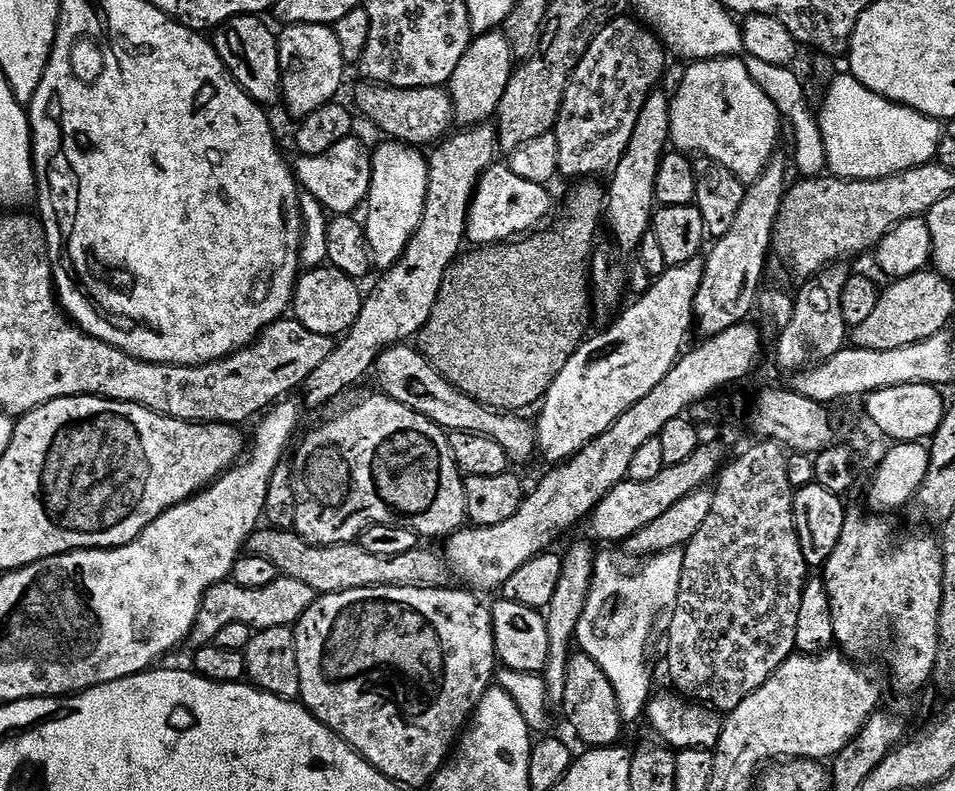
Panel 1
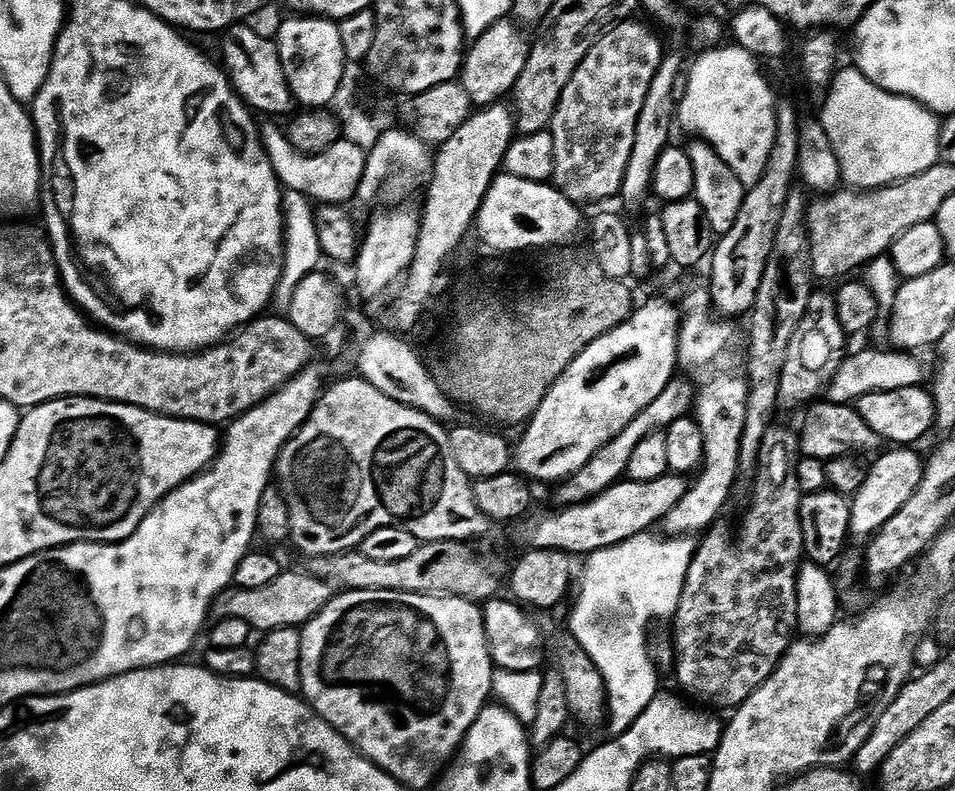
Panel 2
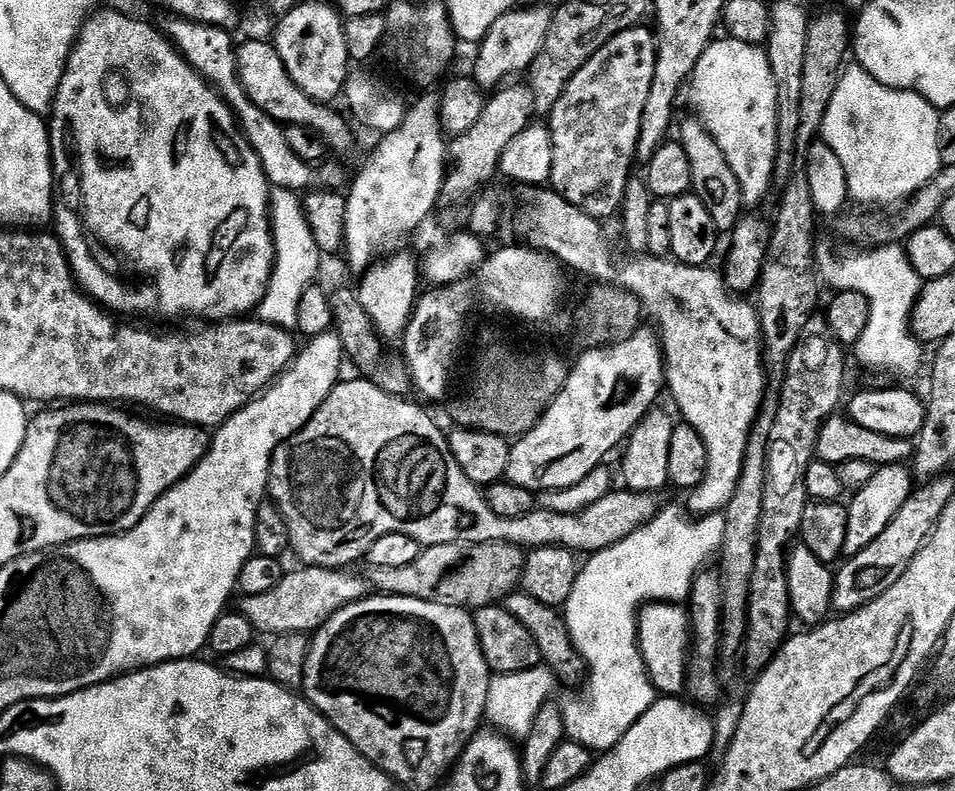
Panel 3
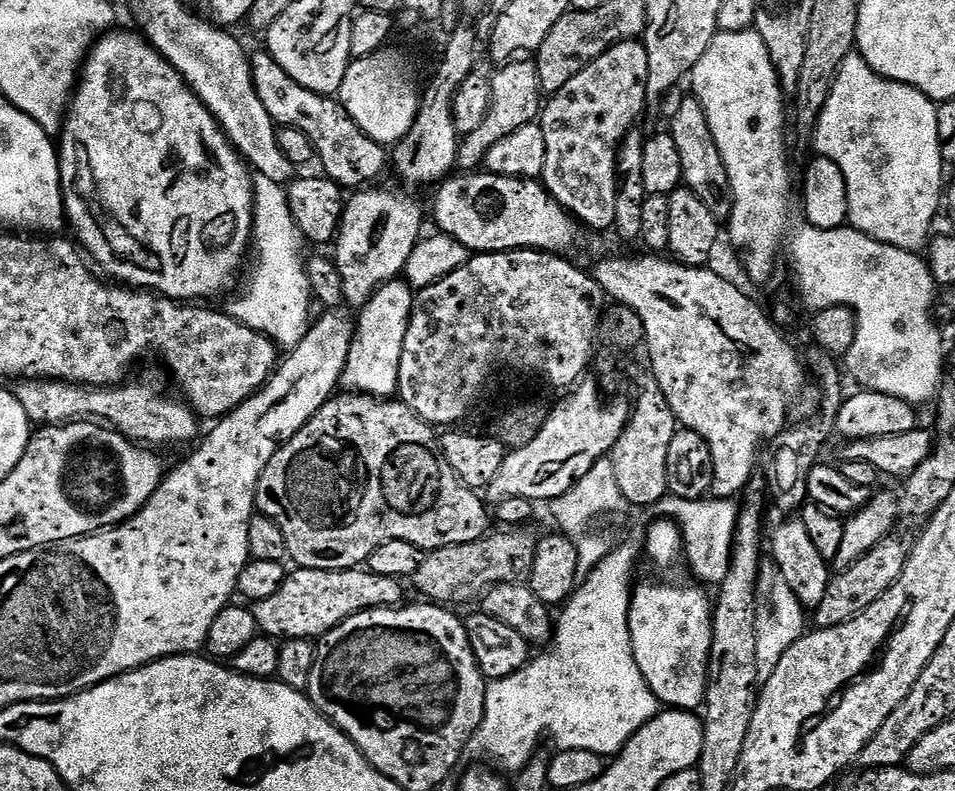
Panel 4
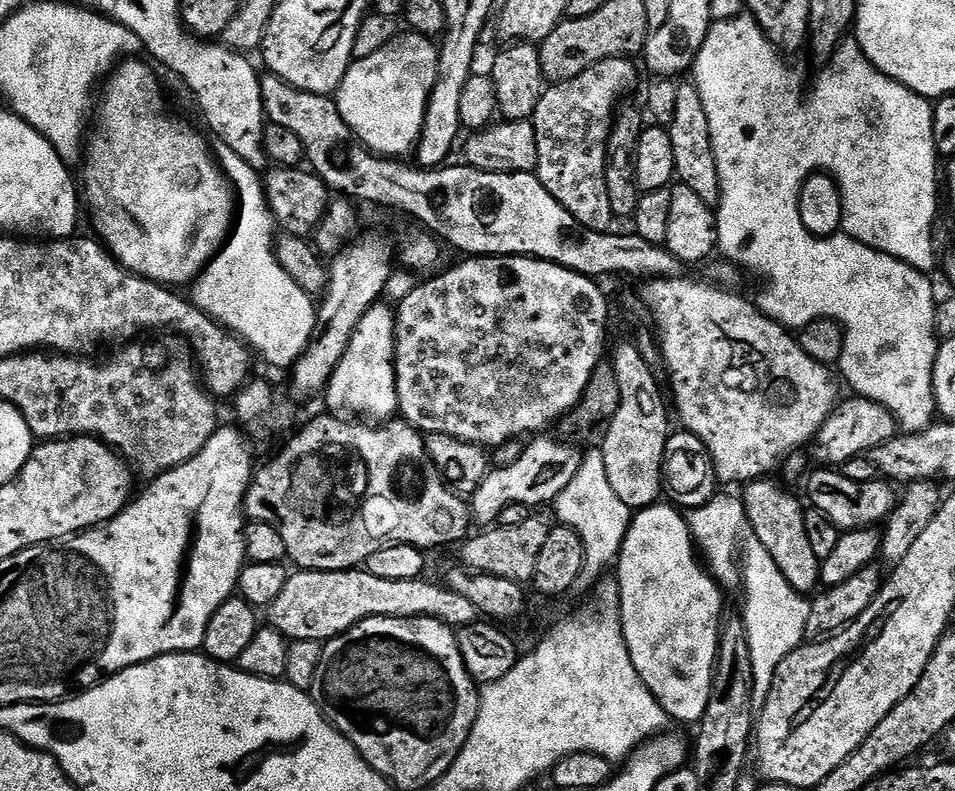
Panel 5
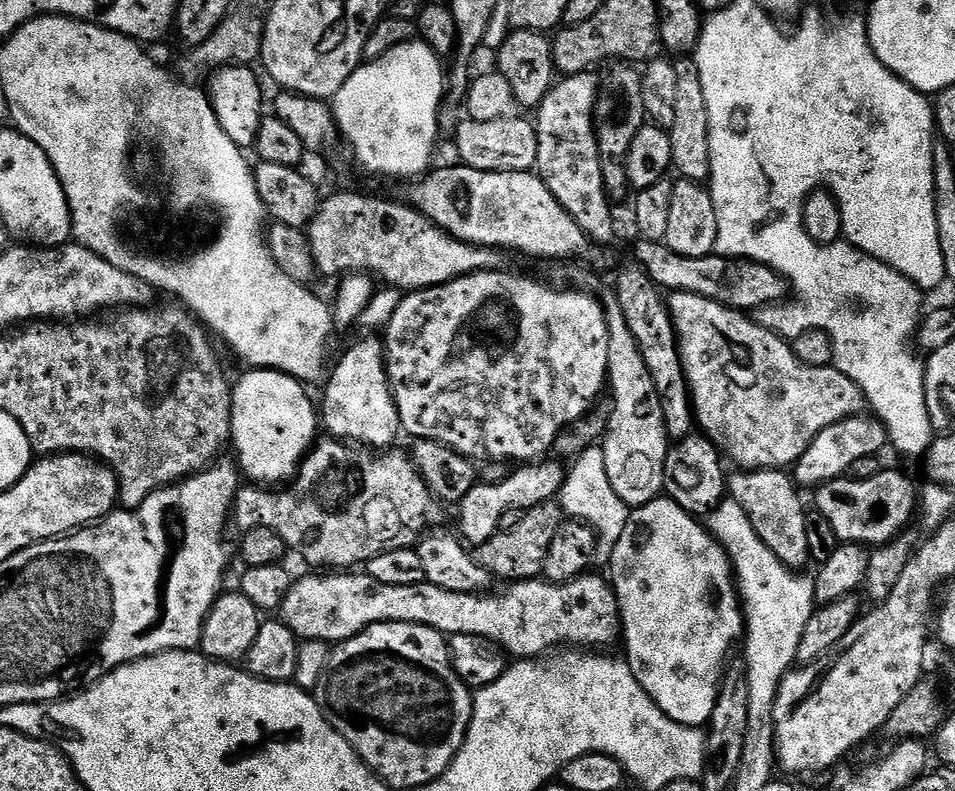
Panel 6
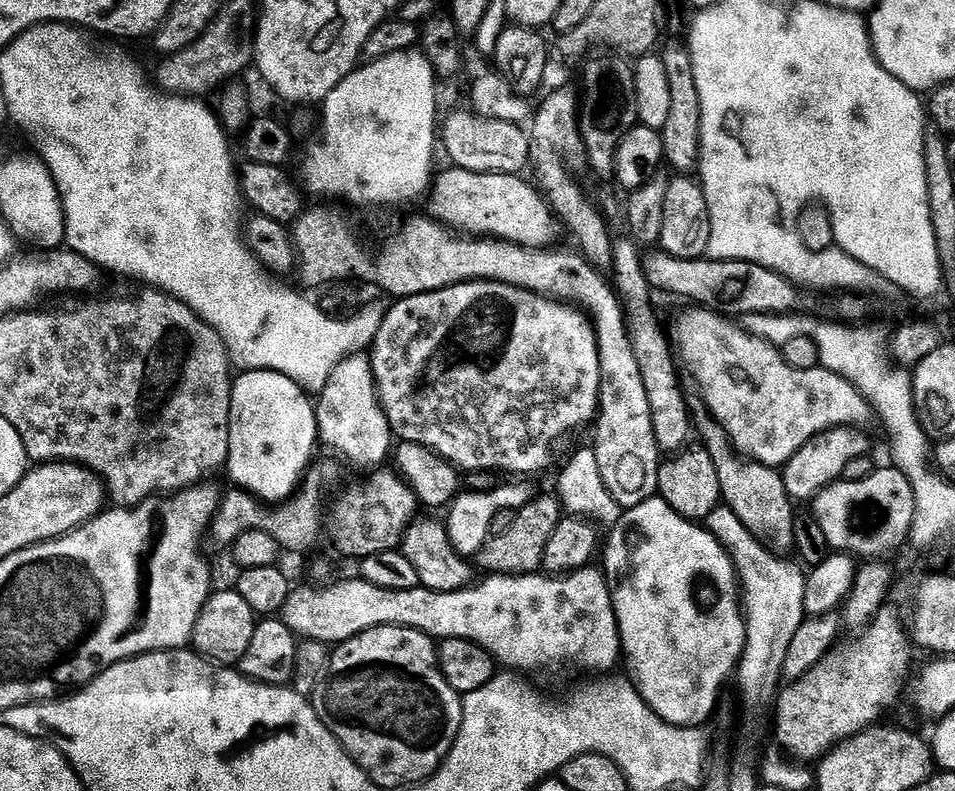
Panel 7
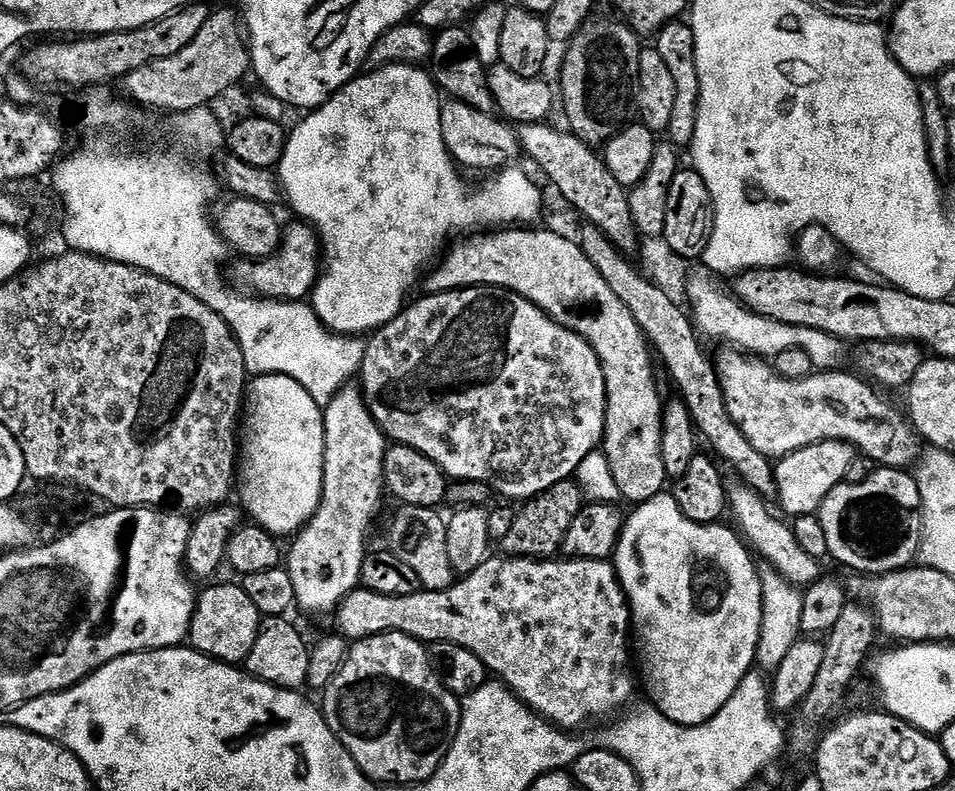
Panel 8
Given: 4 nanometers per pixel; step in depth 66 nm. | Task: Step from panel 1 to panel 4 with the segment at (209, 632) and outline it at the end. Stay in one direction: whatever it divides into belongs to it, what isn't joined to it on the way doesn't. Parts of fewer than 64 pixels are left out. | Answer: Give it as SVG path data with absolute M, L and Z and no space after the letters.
M296 568L285 575L282 586L278 586L278 591L271 598L255 601L251 609L256 627L263 635L284 640L312 640L326 635L334 630L334 626L359 612L403 605L404 587L401 581L382 578L360 568L347 568L341 572Z

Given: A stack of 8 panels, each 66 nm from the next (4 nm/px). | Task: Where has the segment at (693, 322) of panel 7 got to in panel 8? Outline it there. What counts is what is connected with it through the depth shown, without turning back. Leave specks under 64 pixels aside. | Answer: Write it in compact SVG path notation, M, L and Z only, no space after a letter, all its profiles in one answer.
M739 350L727 351L714 360L726 410L742 430L742 434L746 434L746 442L750 442L750 446L754 446L758 454L779 458L823 440L844 440L855 446L857 453L870 457L877 466L908 470L915 465L922 451L917 433L906 419L905 413L901 409L899 412L894 405L887 404L869 381L851 371L848 373L840 372L841 370L816 370L811 376L801 380L787 380L778 375L767 359Z

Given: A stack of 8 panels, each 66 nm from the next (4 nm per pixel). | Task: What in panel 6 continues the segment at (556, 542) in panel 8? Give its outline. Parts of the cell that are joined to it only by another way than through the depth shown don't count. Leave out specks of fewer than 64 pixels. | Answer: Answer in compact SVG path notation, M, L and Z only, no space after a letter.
M555 499L527 509L508 532L496 532L475 549L476 564L482 566L497 581L515 582L543 577L546 554L550 551L550 541L554 539L554 534L558 534L560 525L565 519L566 515Z

